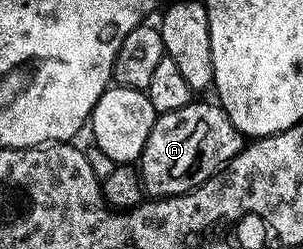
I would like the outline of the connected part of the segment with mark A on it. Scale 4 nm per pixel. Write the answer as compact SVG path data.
M195 100L180 111L159 113L148 143L136 162L142 188L151 198L175 197L198 189L209 177L219 173L241 151L242 133L228 119L221 105Z

